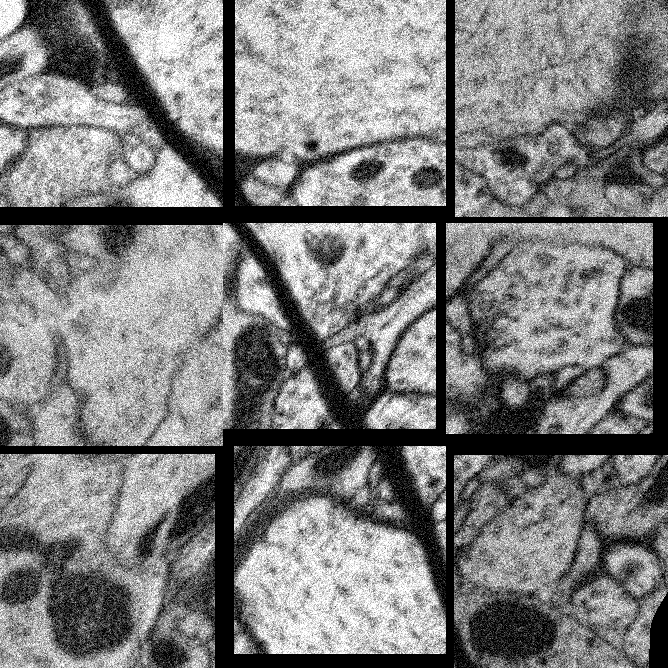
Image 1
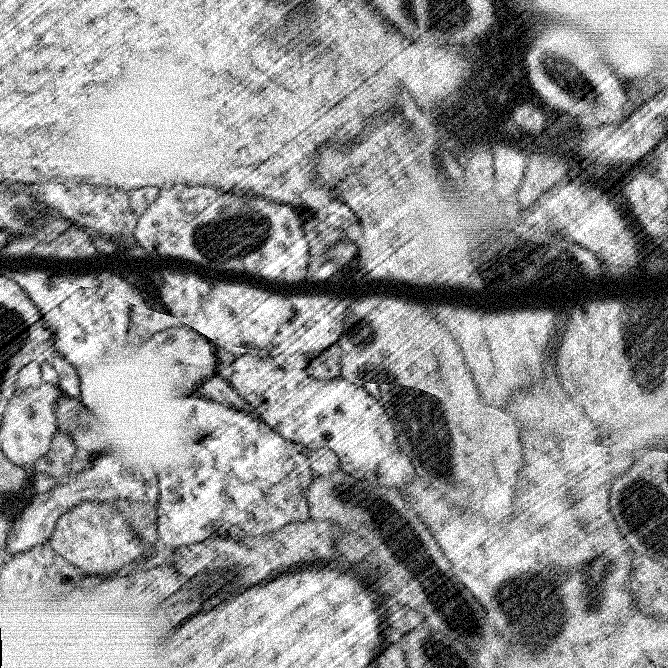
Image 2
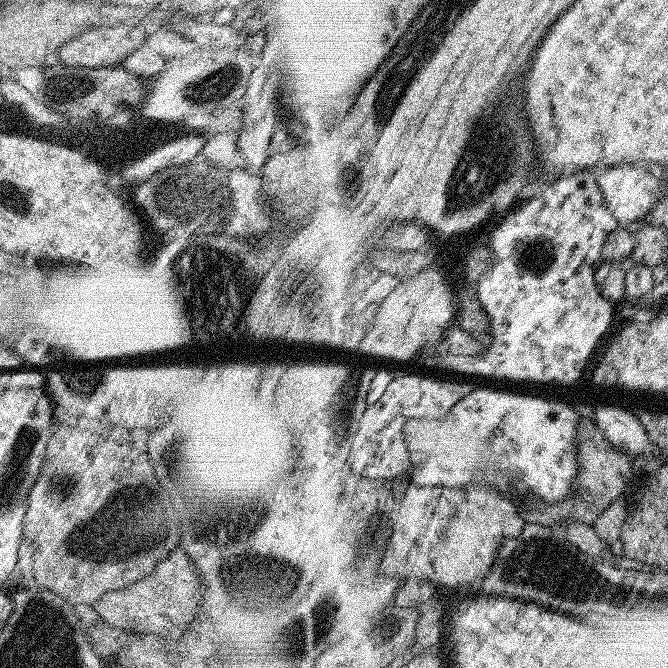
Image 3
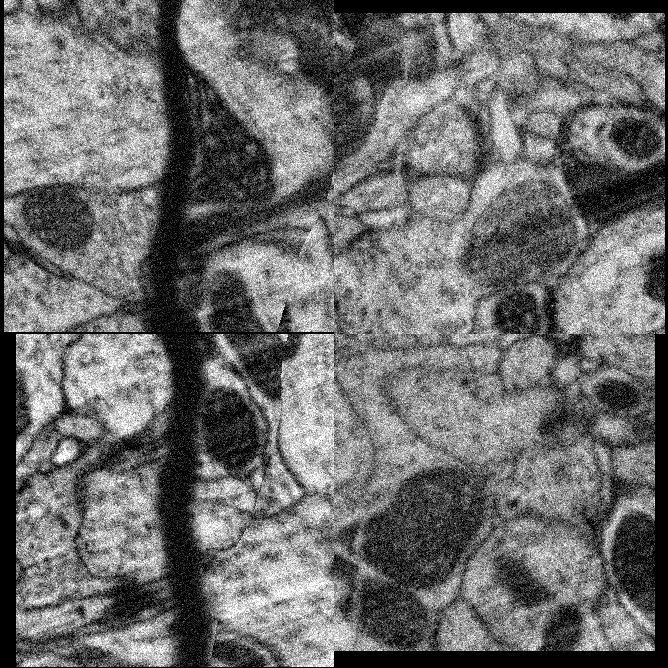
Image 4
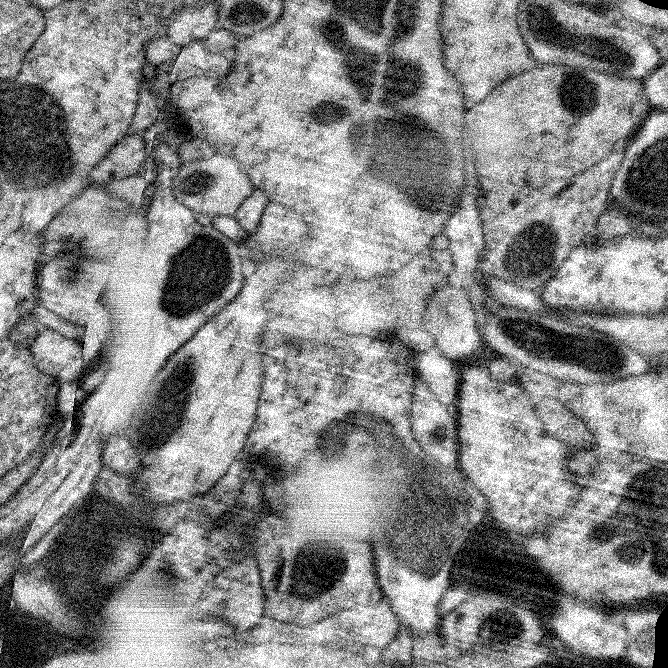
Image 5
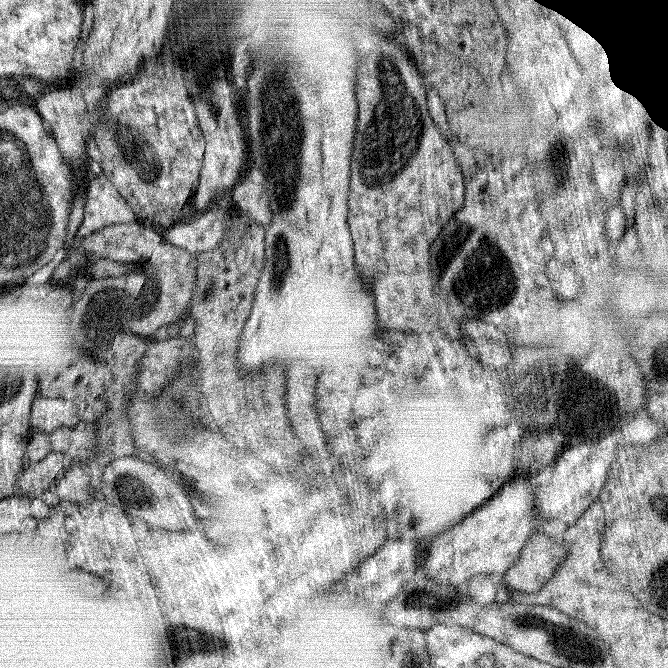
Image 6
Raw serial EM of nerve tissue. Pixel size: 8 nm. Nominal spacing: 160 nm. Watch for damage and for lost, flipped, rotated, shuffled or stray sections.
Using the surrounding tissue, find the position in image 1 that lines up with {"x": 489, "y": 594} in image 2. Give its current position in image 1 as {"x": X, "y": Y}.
{"x": 147, "y": 580}

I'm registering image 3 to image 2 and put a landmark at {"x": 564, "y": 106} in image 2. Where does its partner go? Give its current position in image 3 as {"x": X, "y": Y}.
{"x": 193, "y": 129}

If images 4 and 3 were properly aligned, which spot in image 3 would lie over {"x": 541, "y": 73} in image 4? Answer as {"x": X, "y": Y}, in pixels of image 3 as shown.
{"x": 206, "y": 46}

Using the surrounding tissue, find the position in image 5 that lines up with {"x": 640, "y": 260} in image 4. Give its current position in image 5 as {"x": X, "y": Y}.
{"x": 543, "y": 511}

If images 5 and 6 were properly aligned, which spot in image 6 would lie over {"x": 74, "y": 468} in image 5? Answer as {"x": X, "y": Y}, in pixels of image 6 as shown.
{"x": 247, "y": 195}

